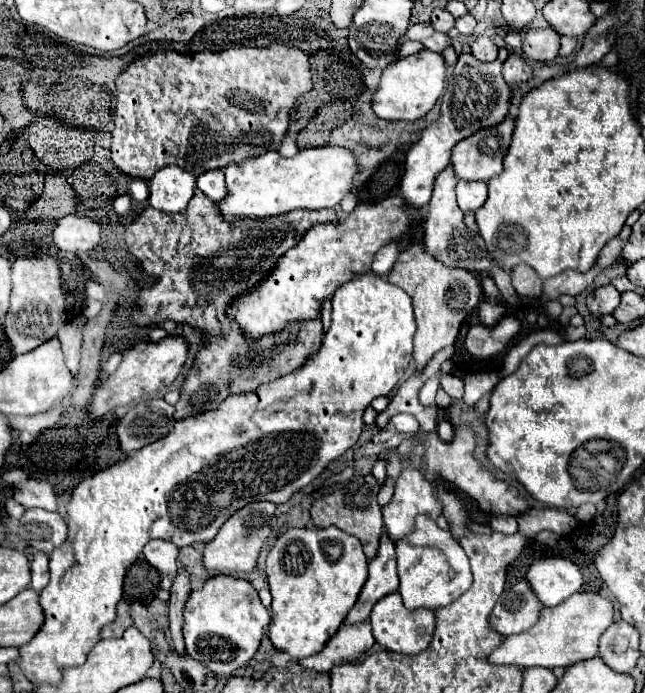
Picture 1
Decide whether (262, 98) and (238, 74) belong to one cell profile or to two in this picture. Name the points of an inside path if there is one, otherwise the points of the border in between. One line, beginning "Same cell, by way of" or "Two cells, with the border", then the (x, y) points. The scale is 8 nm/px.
Same cell, by way of (249, 86)

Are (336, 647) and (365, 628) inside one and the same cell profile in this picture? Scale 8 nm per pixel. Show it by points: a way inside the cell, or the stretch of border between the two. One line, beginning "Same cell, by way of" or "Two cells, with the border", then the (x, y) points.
Same cell, by way of (355, 636)

